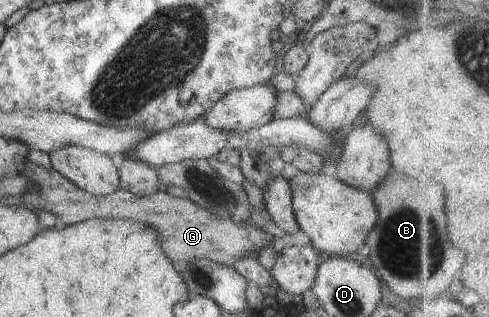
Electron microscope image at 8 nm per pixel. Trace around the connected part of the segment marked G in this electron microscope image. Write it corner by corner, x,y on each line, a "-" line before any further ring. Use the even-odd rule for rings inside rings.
29,160
21,166
21,172
33,181
33,187
20,197
24,205
51,211
61,219
62,225
72,225
95,217
134,220
153,225
159,233
163,251
171,261
185,264
195,259
209,259
213,263
233,268
235,261
251,253
257,253
259,257
266,247
275,243
276,237
267,234
254,223
238,225
237,221
233,221
228,216
211,221
209,213
203,213
205,209
187,197
177,198
161,191
138,197
125,189
116,190
107,196
97,196
79,188
56,170
33,165
-
215,223
217,223
217,229
215,229

